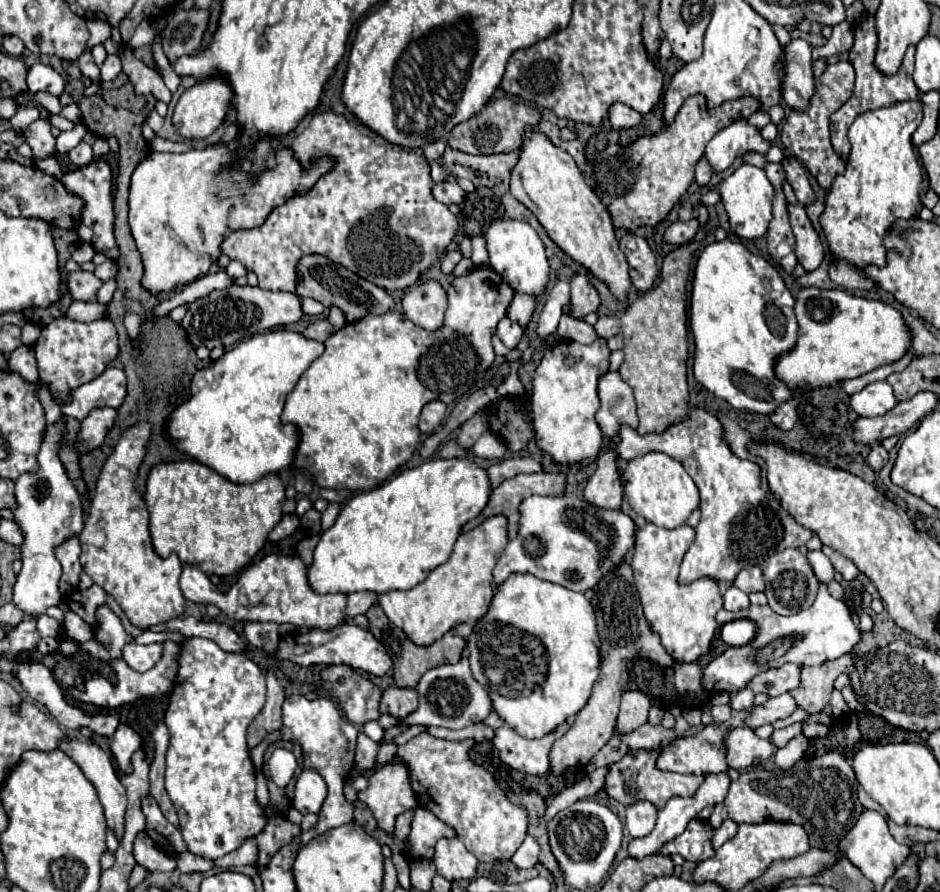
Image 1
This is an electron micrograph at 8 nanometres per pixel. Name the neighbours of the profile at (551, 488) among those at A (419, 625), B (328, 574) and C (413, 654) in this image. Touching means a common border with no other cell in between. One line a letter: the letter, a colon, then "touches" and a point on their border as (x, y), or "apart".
A: touches (507, 522)
B: touches (488, 501)
C: apart

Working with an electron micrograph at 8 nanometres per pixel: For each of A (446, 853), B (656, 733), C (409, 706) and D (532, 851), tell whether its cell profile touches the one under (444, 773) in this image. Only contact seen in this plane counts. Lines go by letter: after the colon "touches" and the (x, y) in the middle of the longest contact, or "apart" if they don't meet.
A: touches (467, 848)
B: apart
C: apart
D: touches (519, 846)

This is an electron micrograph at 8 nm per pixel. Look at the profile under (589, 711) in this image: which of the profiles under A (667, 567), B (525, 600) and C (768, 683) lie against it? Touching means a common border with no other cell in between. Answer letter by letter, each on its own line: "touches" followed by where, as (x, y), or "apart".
A: touches (645, 616)
B: touches (600, 659)
C: apart

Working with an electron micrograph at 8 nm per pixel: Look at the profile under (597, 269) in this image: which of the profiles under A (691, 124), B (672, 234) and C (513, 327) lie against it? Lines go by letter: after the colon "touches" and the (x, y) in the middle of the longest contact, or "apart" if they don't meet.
A: touches (604, 204)
B: apart
C: apart

